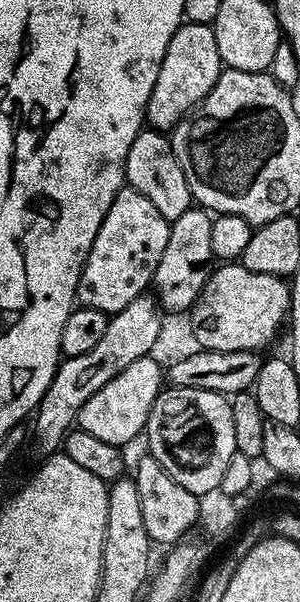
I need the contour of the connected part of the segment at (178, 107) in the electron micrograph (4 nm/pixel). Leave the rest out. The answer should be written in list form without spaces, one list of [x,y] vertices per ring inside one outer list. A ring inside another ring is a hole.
[[[184,21],[173,32],[169,48],[165,48],[165,60],[161,60],[161,72],[157,72],[157,84],[149,96],[146,121],[154,129],[170,131],[191,113],[217,84],[225,67],[217,52],[217,36],[211,26]]]

